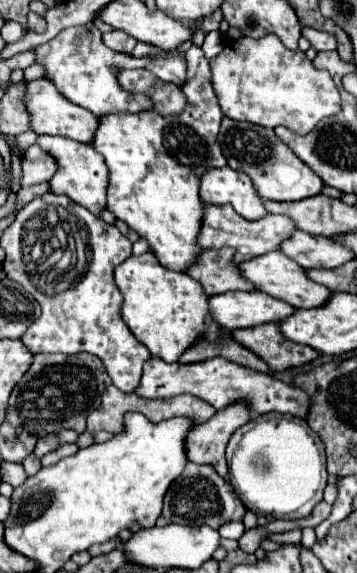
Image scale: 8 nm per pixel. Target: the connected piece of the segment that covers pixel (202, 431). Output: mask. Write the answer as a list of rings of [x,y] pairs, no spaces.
[[[231,404],[227,410],[219,410],[205,424],[193,426],[185,438],[185,454],[189,462],[209,464],[217,470],[219,476],[227,478],[227,458],[225,446],[231,434],[247,424],[251,412],[245,410],[243,404]]]

